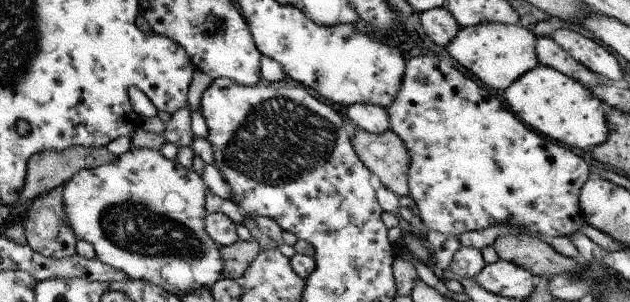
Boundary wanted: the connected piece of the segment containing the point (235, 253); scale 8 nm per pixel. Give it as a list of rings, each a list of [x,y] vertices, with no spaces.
[[[253,239],[248,241],[236,240],[229,246],[220,246],[221,258],[223,258],[223,279],[240,279],[245,276],[247,268],[253,264],[253,260],[260,253],[260,246]]]

